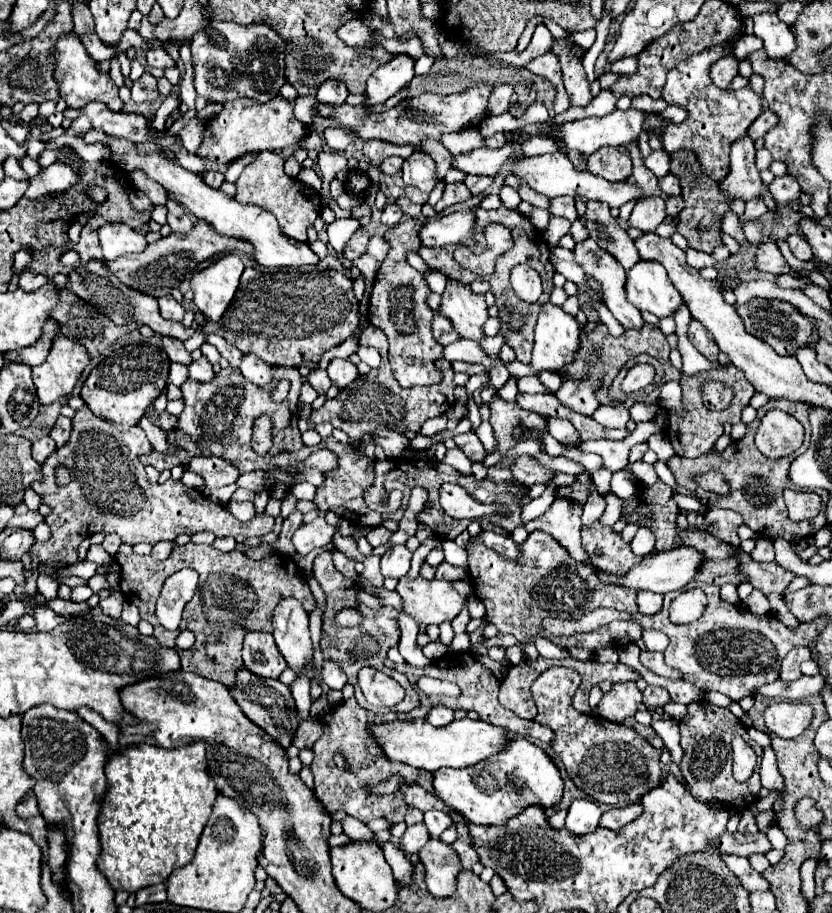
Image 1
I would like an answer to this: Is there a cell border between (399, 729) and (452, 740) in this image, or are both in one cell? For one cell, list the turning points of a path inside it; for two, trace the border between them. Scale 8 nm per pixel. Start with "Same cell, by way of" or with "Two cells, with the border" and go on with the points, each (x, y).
Same cell, by way of (421, 739)

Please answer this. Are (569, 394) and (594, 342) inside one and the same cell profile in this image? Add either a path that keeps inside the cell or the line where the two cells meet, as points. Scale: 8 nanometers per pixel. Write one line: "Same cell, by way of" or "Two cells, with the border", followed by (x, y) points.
Two cells, with the border (563, 379), (569, 379), (569, 377), (583, 377), (585, 373), (594, 372)

